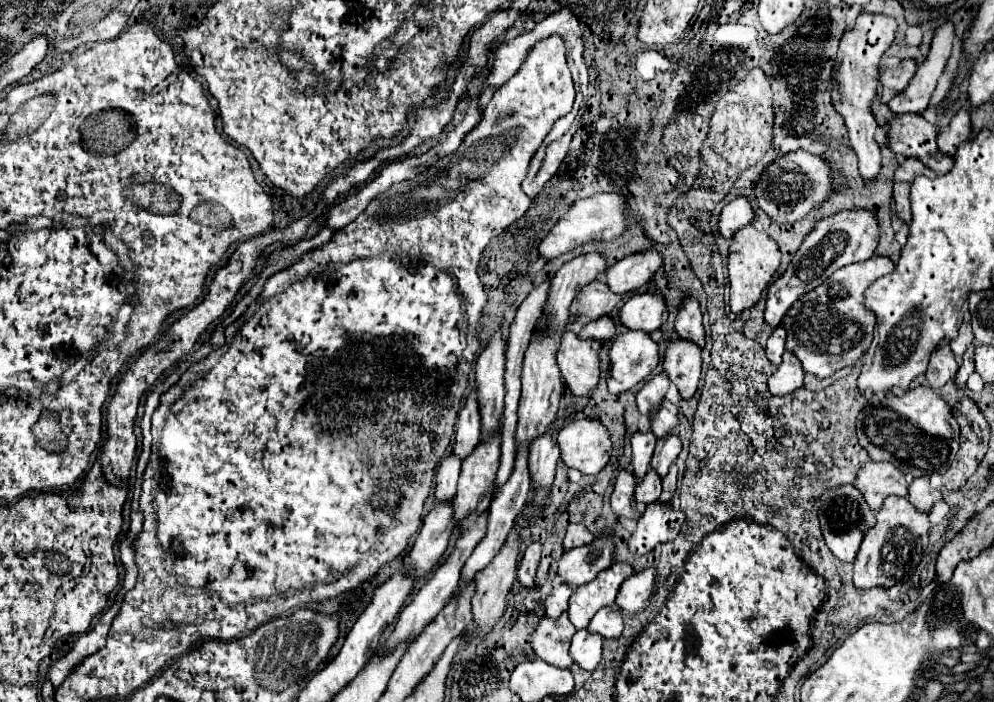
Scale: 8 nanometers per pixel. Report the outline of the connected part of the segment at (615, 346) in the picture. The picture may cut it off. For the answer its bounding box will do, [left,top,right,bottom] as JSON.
[608,330,660,392]

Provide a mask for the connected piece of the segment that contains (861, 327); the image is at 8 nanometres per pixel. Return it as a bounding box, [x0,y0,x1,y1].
[768,256,894,396]

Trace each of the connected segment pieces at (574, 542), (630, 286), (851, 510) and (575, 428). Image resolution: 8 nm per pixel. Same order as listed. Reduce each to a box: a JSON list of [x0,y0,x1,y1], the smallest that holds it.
[[564,524,594,550],[606,250,664,294],[818,484,876,562],[558,418,612,474]]

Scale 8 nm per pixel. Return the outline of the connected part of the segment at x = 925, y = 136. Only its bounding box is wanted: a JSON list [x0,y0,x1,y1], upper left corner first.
[872,98,954,174]

